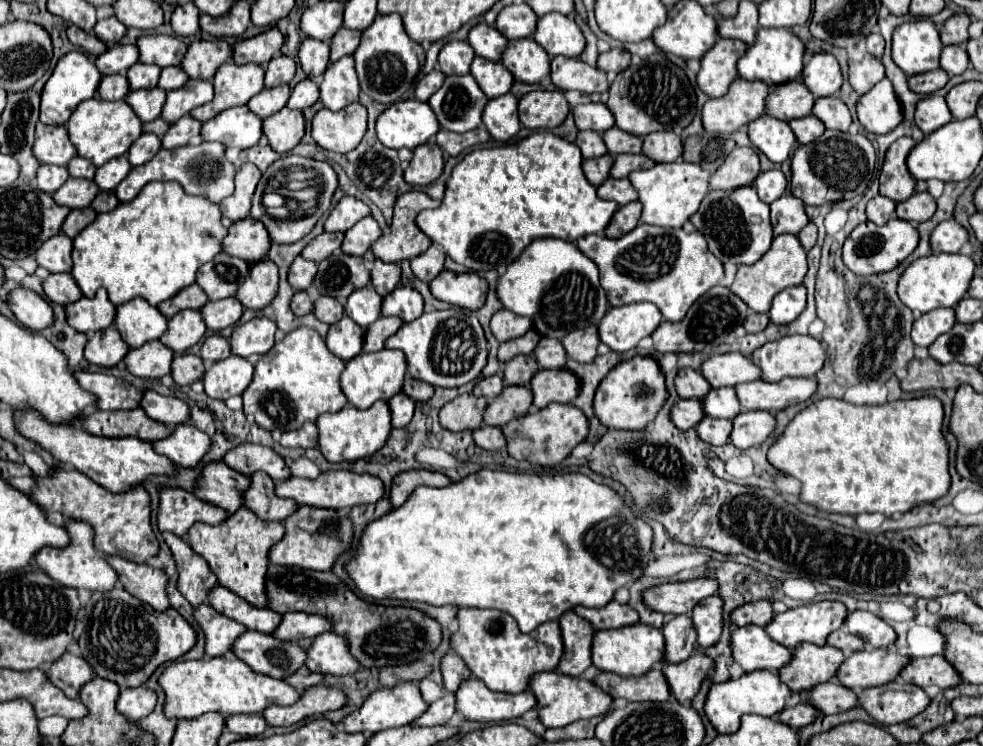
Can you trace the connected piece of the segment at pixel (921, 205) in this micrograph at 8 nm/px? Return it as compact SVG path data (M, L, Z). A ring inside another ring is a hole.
M916 192L908 200L896 204L896 214L900 220L924 222L936 210L936 200L928 192Z

